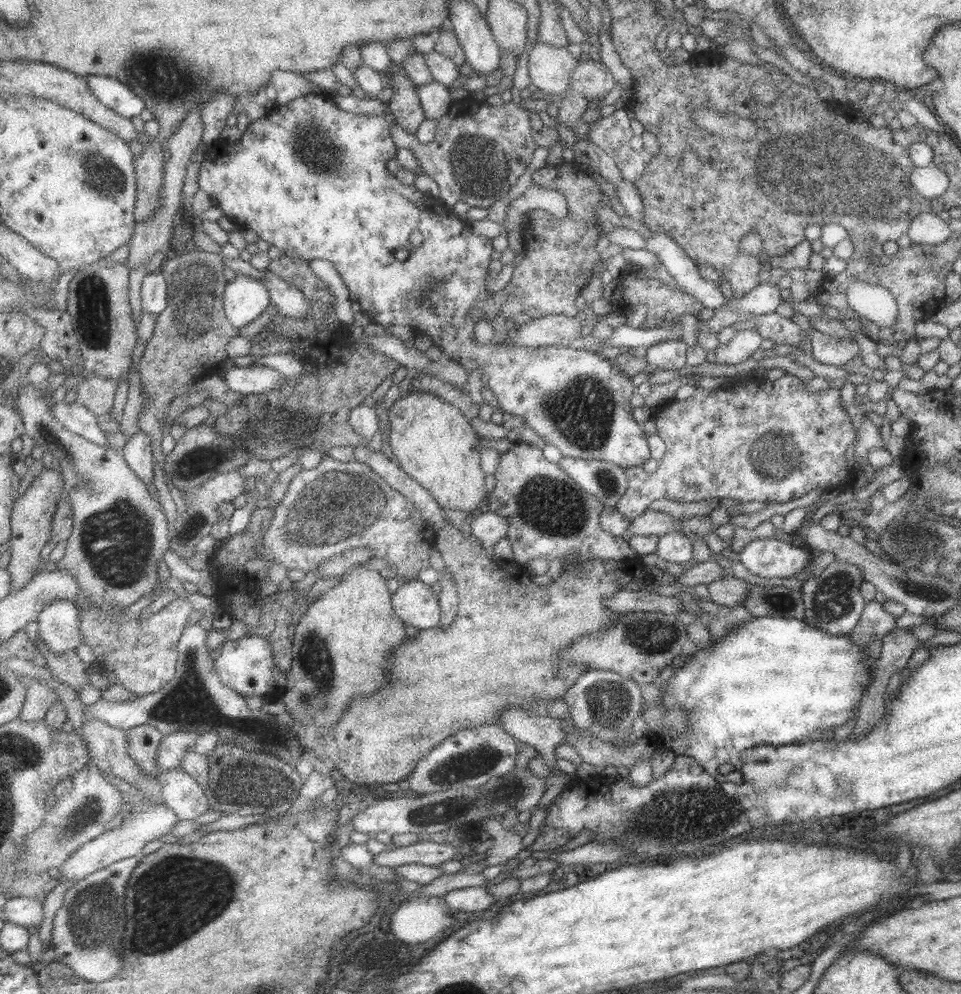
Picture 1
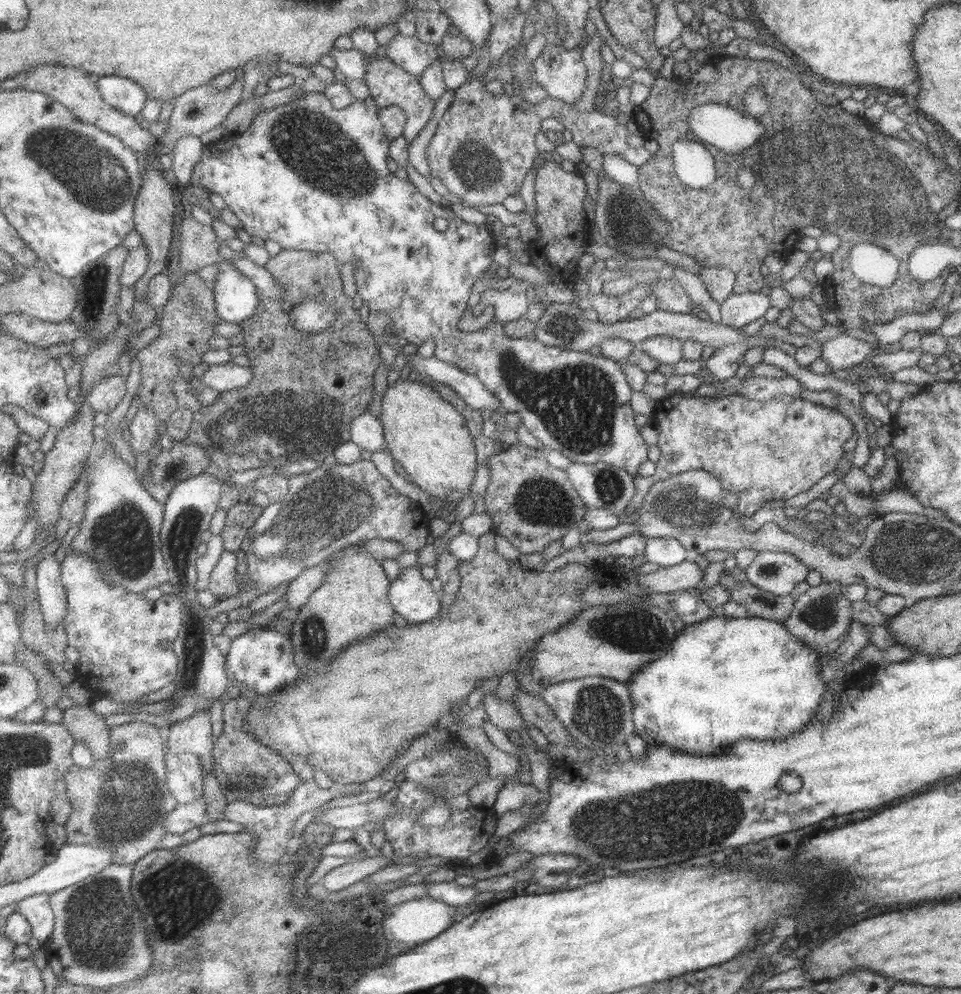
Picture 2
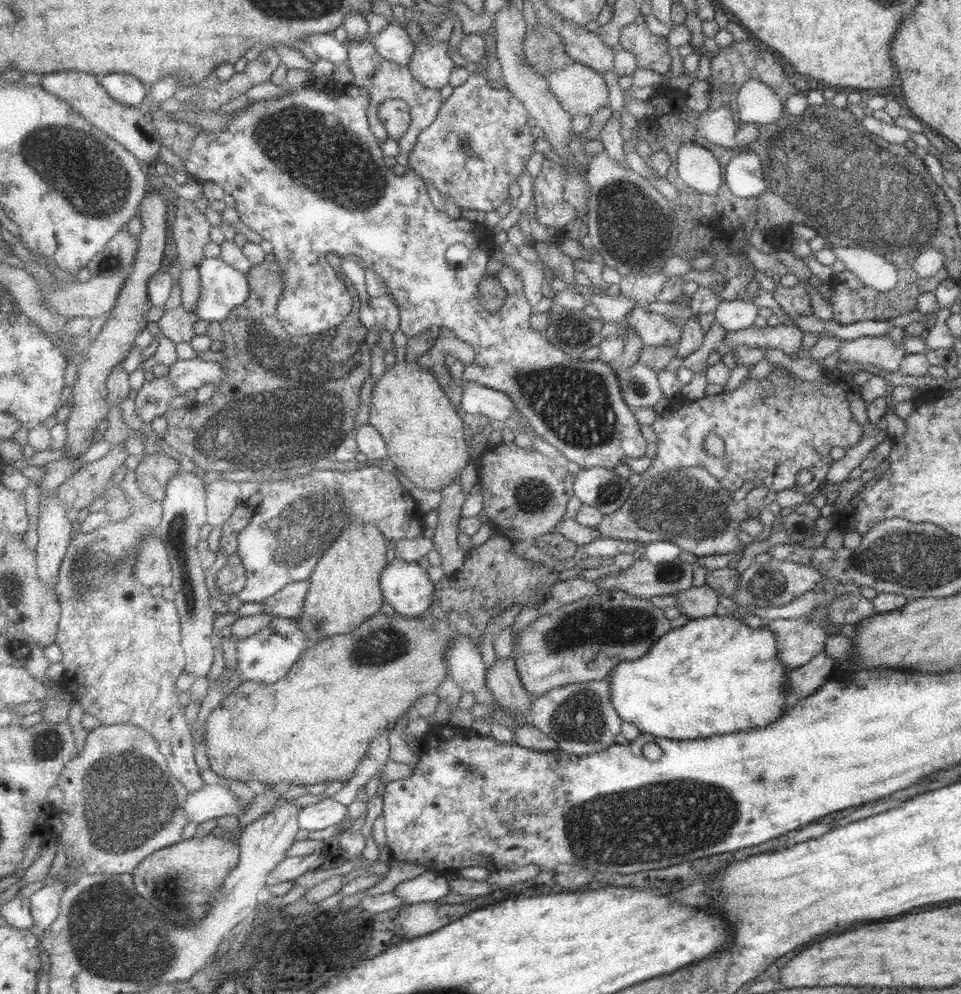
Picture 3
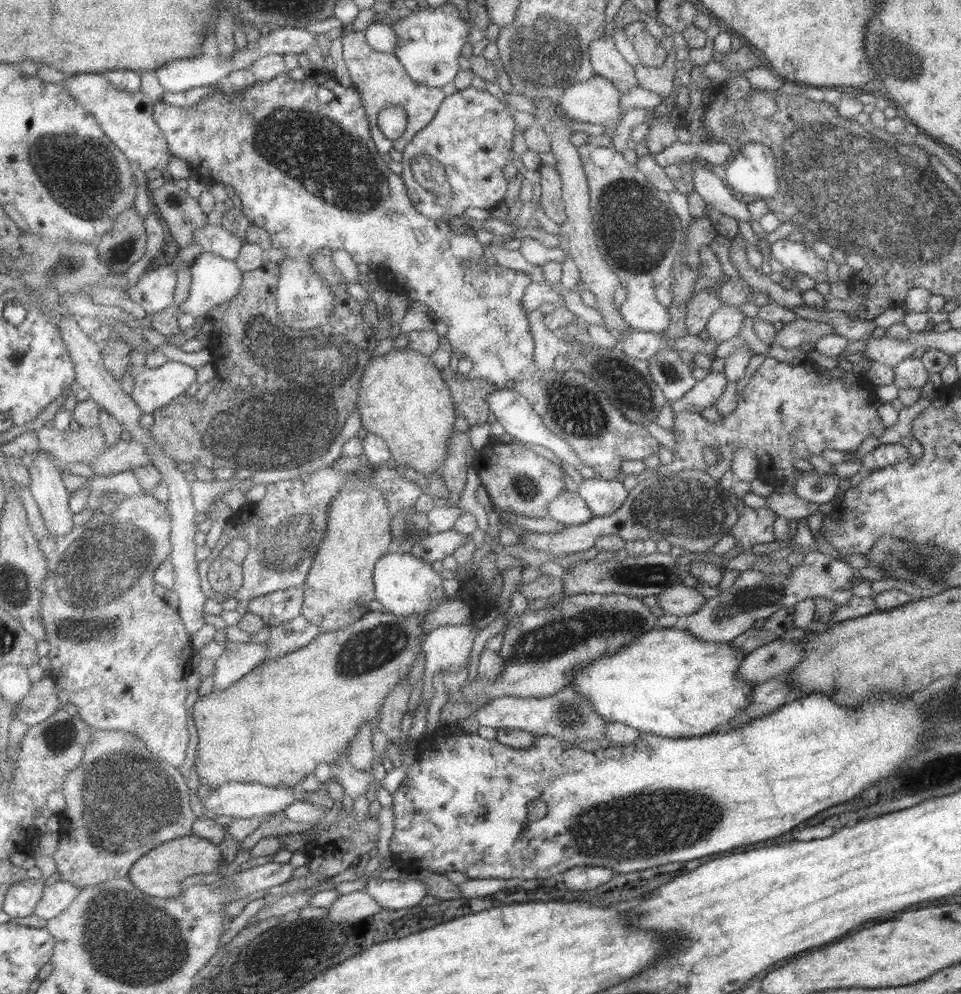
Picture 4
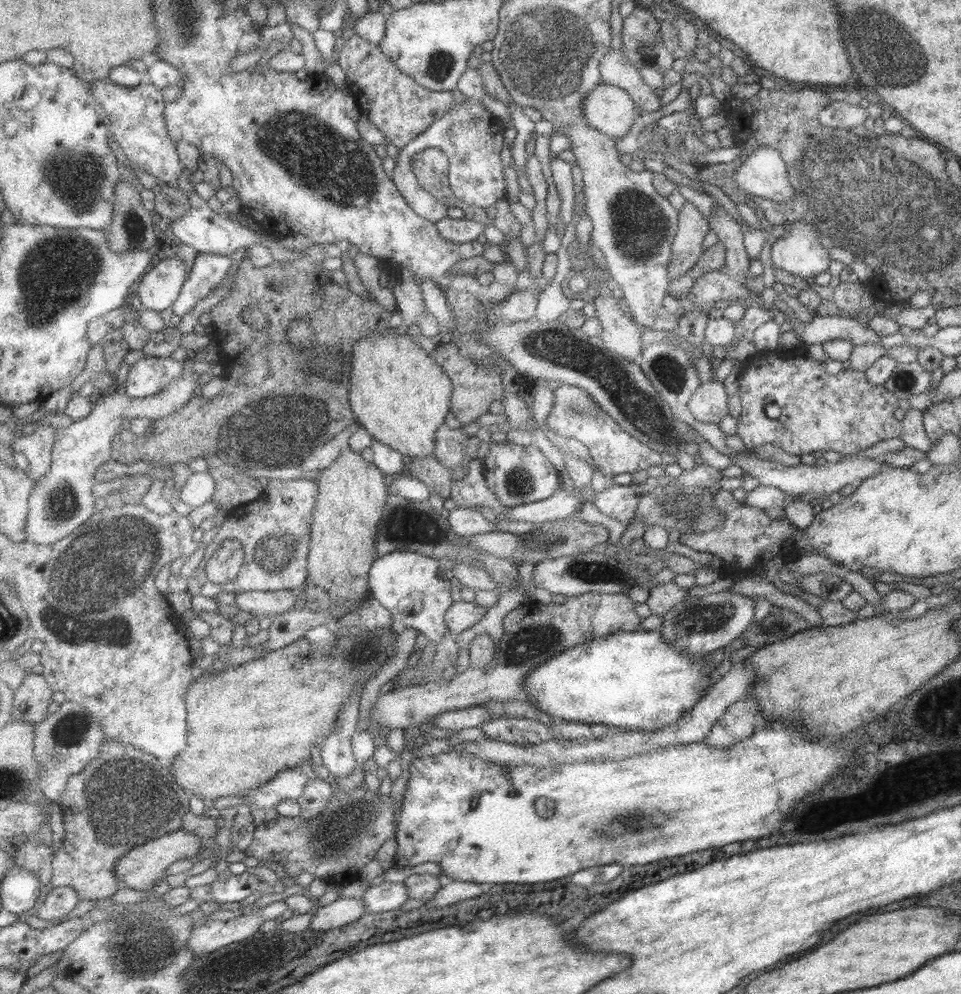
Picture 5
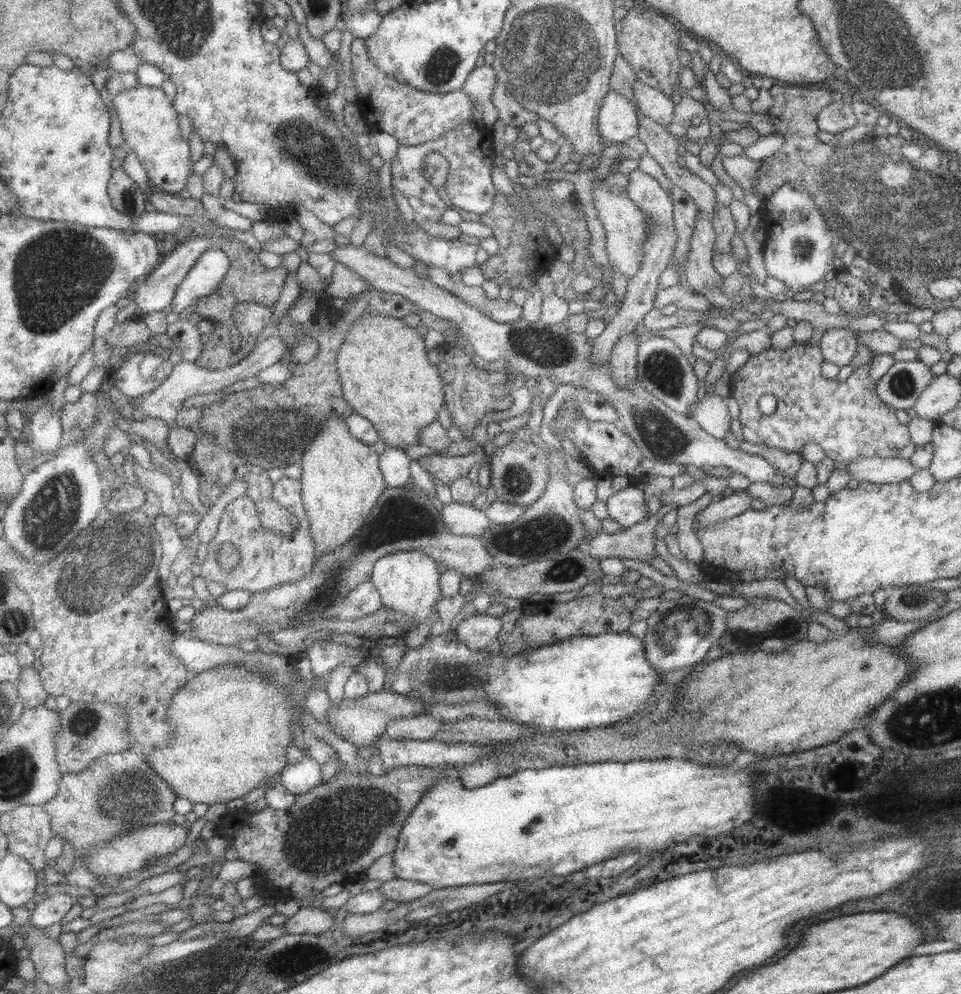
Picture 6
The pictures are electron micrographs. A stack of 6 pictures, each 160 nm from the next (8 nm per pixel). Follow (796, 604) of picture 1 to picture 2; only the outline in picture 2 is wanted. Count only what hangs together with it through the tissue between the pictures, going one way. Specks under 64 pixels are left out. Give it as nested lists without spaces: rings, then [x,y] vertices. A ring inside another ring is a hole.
[[[737,566],[723,569],[717,585],[729,593],[730,600],[744,606],[751,617],[780,622],[789,616],[794,605],[793,597],[789,594],[773,596],[770,592],[752,586],[745,578],[744,569]]]

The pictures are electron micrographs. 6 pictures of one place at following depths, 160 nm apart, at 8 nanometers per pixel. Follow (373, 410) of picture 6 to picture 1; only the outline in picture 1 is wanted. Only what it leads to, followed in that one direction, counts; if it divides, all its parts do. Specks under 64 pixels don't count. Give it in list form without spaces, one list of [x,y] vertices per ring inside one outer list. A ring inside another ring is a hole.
[[[413,390],[399,398],[387,414],[391,425],[390,447],[402,469],[427,489],[437,499],[440,506],[449,513],[460,510],[471,513],[472,510],[481,508],[483,500],[487,500],[489,496],[489,493],[485,493],[487,476],[481,466],[482,438],[463,412],[454,404],[429,391]]]

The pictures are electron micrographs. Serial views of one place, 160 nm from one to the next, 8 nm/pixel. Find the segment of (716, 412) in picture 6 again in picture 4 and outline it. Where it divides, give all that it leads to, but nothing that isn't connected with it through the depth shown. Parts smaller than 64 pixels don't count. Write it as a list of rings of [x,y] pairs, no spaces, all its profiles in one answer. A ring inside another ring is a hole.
[[[710,370],[701,381],[695,382],[679,400],[670,403],[673,415],[675,412],[701,412],[709,406],[715,406],[717,399],[723,394],[727,386],[723,373]]]

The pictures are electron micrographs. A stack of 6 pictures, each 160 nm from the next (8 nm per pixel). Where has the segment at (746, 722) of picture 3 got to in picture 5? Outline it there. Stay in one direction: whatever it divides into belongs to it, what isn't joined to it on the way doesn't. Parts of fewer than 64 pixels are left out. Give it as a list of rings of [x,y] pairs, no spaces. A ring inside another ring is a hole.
[[[657,630],[619,631],[560,652],[526,675],[524,688],[528,700],[536,702],[540,710],[549,714],[550,720],[606,724],[634,732],[651,731],[675,722],[706,691],[707,674],[715,667],[699,665],[702,657],[679,652]]]

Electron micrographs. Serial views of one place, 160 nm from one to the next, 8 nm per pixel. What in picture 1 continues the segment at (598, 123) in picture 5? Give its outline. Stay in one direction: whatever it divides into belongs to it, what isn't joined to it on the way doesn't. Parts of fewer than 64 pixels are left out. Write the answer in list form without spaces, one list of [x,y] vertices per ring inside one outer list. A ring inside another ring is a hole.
[[[551,44],[533,46],[529,54],[531,82],[548,98],[566,96],[570,88],[570,76],[578,60],[565,48]]]

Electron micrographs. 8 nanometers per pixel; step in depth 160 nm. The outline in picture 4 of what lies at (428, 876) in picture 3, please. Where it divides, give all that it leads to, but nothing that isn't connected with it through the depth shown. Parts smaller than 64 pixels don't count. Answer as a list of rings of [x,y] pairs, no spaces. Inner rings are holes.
[[[405,876],[394,880],[371,879],[365,888],[383,909],[390,910],[418,906],[429,895],[428,886],[422,880]]]

